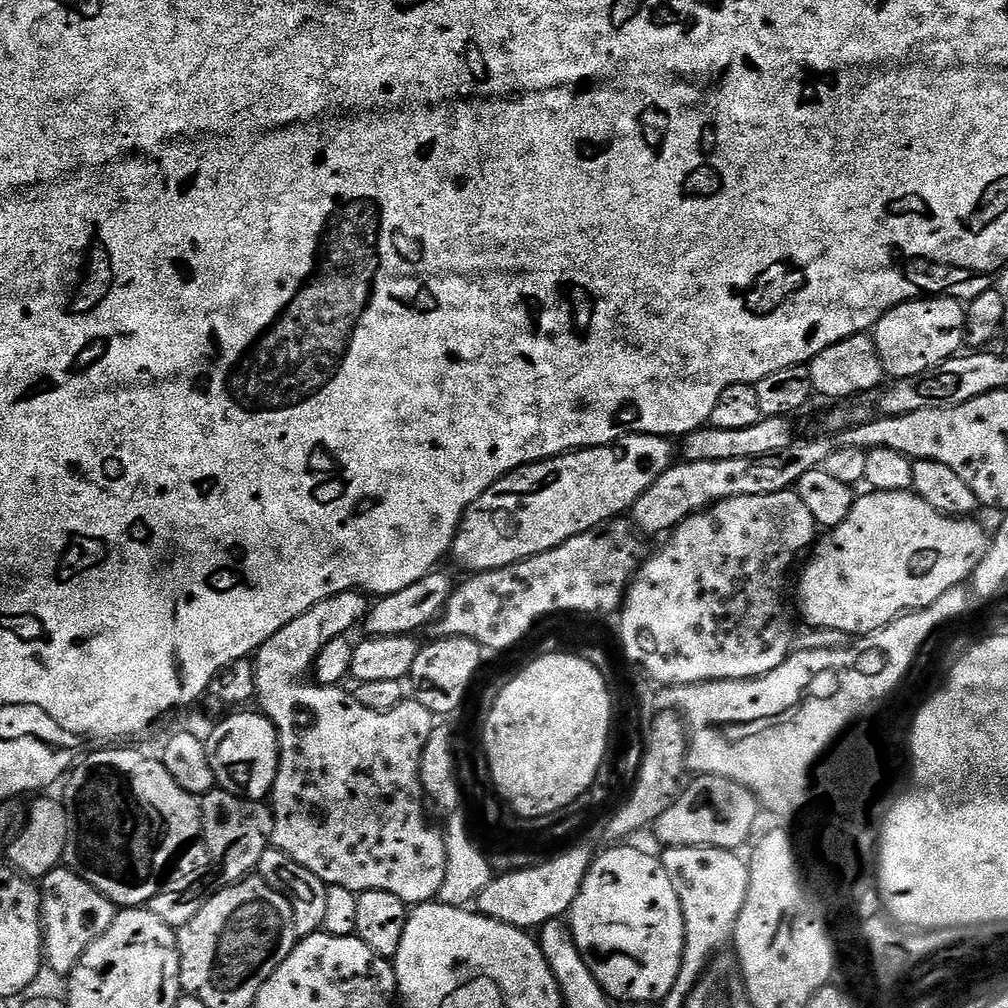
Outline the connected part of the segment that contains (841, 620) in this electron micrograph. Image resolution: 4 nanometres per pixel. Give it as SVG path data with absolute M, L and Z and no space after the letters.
M875 490L865 491L865 496L857 495L852 501L850 514L838 526L827 529L815 541L811 549L808 561L805 559L804 573L800 576L800 612L807 623L813 627L826 627L830 630L842 630L849 632L854 638L867 636L870 632L876 632L884 628L890 621L895 620L897 616L902 616L906 612L914 612L917 608L930 606L942 594L946 594L951 588L959 588L971 577L972 571L978 566L978 562L984 557L984 552L988 548L990 539L989 533L984 533L984 528L980 524L975 524L972 518L957 518L955 516L944 516L934 506L930 506L922 497L917 496L915 492L878 492Z

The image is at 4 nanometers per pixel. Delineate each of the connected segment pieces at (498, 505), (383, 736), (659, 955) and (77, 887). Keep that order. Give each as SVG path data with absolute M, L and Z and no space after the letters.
M629 434L607 446L581 448L515 468L494 482L494 486L490 486L482 498L468 507L452 543L451 559L456 559L468 574L498 570L546 550L554 550L554 546L562 546L562 542L578 534L586 534L586 530L594 530L599 524L623 517L673 464L672 444L671 439L662 436Z
M343 592L334 594L334 598L326 598L306 614L294 618L274 638L270 638L264 645L254 653L254 663L256 665L256 699L259 711L268 717L268 721L276 727L278 742L280 743L280 765L276 781L272 787L270 797L270 807L272 809L272 834L271 843L286 853L298 866L306 866L310 874L318 874L324 884L333 884L342 886L346 890L355 892L369 892L370 890L386 890L386 894L395 894L397 898L402 898L402 902L409 906L417 904L427 904L435 901L442 890L442 882L446 878L446 842L444 841L443 831L432 824L424 821L424 804L426 808L426 797L424 794L424 784L420 780L420 767L422 766L422 754L426 750L426 742L430 738L434 727L434 713L426 710L415 698L406 698L394 710L389 712L379 712L378 710L366 710L362 702L351 691L347 692L344 686L329 686L327 684L318 684L309 682L304 684L304 679L309 679L313 671L316 659L320 651L330 643L334 638L339 636L348 636L351 628L356 623L363 621L367 617L370 607L370 600L363 592Z
M608 846L604 853L593 859L588 867L586 878L578 890L578 898L574 898L571 912L567 913L566 920L572 929L572 937L586 962L590 966L590 974L602 986L604 993L613 1001L625 1000L628 1004L656 1004L659 1005L674 990L674 982L678 982L678 970L682 966L682 954L684 953L684 919L682 918L682 906L678 902L678 894L674 890L674 882L670 882L670 874L662 866L659 855L651 856L640 848L624 848L628 846Z
M67 866L50 870L39 881L40 889L40 922L44 930L44 964L52 972L57 972L60 978L66 978L78 966L84 951L96 941L99 936L106 934L110 922L114 922L118 911L117 905L106 899L94 886L86 883L77 872Z

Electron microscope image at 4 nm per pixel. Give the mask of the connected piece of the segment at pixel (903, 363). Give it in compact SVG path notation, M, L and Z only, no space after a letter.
M951 296L907 300L905 304L891 308L874 329L874 339L885 373L896 380L910 378L957 355L965 347L965 311L965 305Z

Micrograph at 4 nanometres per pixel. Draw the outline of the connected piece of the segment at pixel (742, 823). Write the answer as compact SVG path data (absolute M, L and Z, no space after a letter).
M700 776L691 784L692 781L656 819L654 831L661 845L741 849L760 812L756 796L741 784L720 776Z

